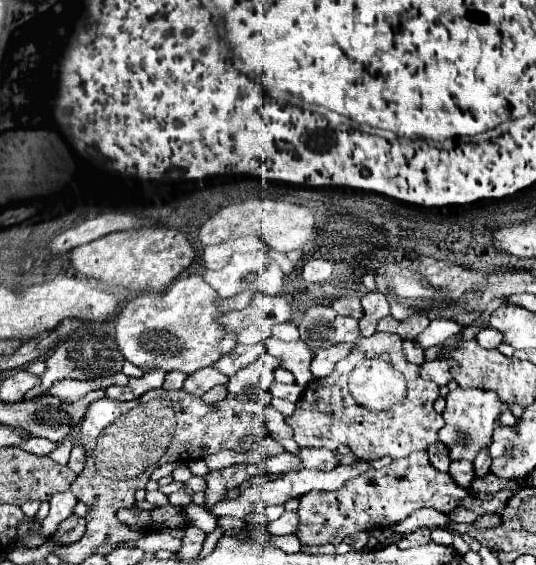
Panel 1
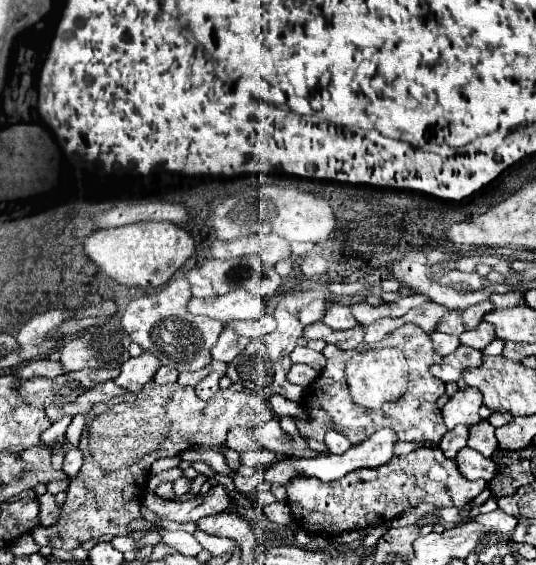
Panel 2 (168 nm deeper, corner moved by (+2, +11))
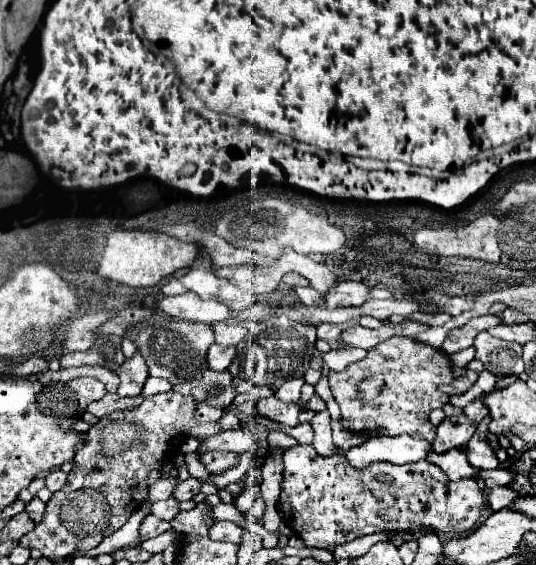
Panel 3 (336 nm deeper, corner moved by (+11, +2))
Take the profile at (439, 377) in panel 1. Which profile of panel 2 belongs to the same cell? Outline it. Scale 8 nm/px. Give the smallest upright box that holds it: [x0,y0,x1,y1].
[431,346,483,382]

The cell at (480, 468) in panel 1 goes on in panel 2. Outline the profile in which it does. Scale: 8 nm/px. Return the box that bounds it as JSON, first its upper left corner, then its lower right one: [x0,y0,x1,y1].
[467,420,497,458]

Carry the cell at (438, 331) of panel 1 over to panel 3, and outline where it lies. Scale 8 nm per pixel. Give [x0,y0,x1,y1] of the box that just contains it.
[442,315,500,353]

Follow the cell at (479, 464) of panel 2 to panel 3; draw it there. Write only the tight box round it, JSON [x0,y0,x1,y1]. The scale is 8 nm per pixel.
[478,469,512,489]

